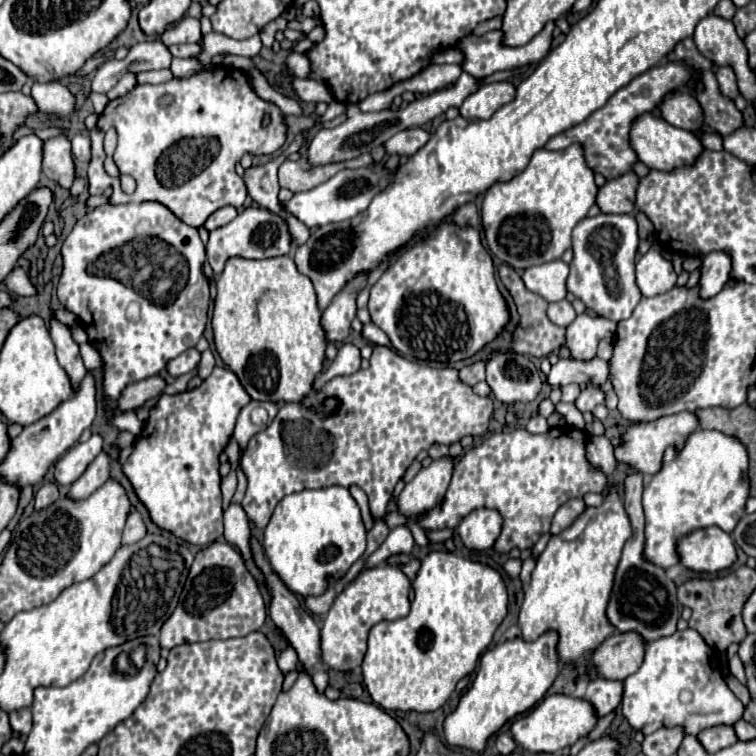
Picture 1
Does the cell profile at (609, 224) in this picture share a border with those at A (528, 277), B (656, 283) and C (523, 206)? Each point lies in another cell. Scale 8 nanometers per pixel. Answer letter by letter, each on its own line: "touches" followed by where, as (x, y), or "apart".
A: touches (566, 278)
B: touches (635, 277)
C: touches (574, 228)

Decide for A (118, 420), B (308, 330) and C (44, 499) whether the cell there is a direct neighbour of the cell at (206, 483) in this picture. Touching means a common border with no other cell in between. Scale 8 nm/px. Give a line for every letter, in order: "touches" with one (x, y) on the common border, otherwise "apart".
A: touches (141, 431)
B: touches (240, 382)
C: apart

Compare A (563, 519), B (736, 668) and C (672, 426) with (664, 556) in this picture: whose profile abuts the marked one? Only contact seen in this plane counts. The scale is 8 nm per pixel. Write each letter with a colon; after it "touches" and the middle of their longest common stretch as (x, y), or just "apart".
A: apart
B: apart
C: touches (672, 446)

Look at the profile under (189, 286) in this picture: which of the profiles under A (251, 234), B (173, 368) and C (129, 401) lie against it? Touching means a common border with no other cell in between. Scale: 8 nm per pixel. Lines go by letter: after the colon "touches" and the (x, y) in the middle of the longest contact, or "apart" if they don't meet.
A: touches (205, 253)
B: touches (178, 355)
C: touches (131, 383)

